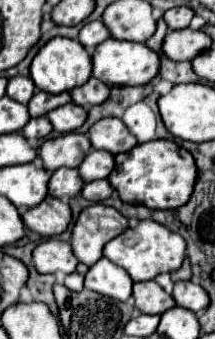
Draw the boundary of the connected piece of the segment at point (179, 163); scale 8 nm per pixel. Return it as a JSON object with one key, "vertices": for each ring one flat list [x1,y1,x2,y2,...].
{"vertices":[[152,140,146,144,138,144,134,150,128,152,128,158,130,160,126,164,118,166,108,178,124,202,142,204,152,210,176,210,190,200,190,196,194,192,194,184,196,184,196,162,188,150,184,150,182,146,178,146,172,140]]}

